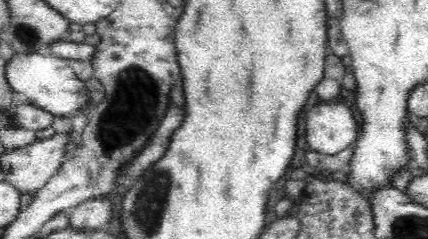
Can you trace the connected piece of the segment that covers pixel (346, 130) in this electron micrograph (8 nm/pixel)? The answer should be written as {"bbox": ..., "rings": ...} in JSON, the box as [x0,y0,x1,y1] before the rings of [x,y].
{"bbox":[305,101,359,154],"rings":[[[321,101],[305,115],[307,146],[323,154],[337,154],[349,148],[356,142],[359,129],[353,111],[335,101]]]}

